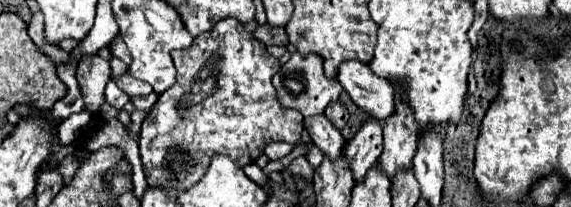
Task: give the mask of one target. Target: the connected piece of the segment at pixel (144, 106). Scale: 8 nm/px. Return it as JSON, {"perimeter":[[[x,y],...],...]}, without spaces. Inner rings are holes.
{"perimeter":[[[153,91],[151,95],[147,95],[147,97],[133,97],[131,101],[135,103],[135,109],[141,109],[141,111],[151,111],[153,109],[153,105],[157,103],[157,93]]]}

